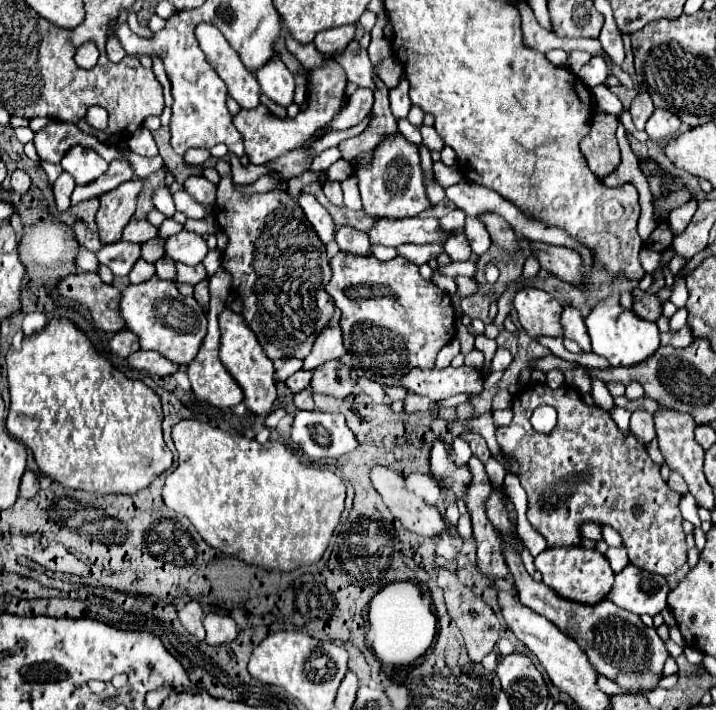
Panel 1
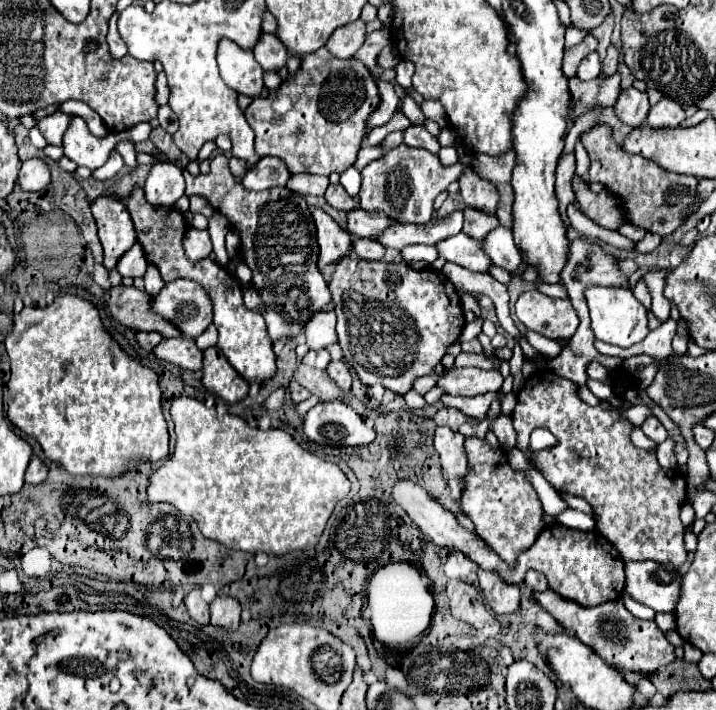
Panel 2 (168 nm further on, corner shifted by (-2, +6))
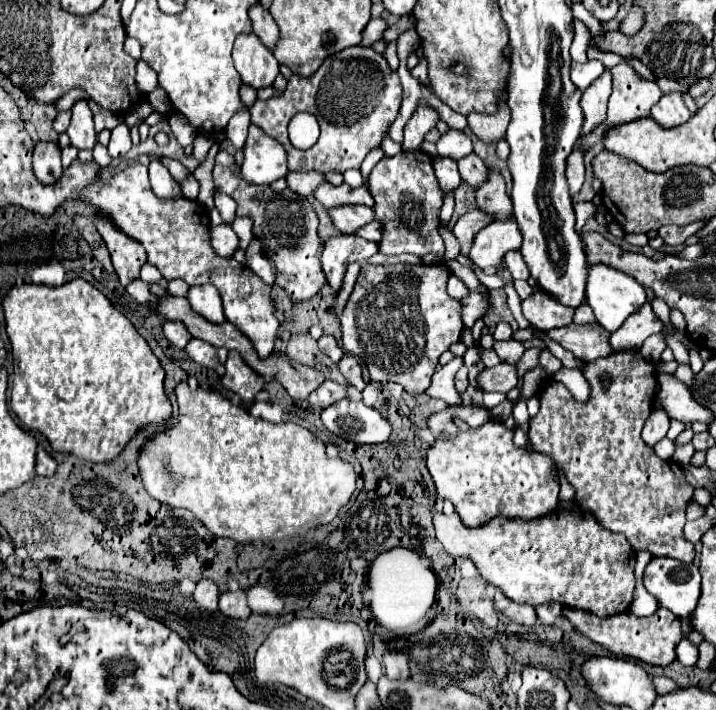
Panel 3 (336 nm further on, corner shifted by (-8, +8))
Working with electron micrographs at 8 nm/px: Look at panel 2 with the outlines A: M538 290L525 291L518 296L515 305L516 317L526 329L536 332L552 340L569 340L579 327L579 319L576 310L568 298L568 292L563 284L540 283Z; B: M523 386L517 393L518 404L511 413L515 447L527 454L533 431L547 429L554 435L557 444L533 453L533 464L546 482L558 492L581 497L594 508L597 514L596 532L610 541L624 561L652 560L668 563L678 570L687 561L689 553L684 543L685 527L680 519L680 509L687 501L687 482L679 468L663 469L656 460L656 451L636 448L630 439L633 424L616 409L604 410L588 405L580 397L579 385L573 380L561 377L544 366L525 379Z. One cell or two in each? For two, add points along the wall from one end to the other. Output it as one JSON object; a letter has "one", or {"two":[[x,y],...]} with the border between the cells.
{"A":{"two":[[538,290],[554,297],[567,298]]},"B":"one"}

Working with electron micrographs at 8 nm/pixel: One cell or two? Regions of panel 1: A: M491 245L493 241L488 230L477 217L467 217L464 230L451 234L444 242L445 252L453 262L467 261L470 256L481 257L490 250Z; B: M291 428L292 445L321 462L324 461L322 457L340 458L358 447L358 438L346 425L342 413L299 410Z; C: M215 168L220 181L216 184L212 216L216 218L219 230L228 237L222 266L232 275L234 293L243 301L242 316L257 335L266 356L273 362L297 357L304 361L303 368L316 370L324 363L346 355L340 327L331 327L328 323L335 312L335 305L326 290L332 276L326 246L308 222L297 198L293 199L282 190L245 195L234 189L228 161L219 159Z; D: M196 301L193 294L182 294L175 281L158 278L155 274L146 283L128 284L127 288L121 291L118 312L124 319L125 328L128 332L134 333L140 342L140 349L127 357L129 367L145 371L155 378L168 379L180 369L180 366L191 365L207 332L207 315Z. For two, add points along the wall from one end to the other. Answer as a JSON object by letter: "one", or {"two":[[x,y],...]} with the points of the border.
{"A":{"two":[[464,230],[468,243],[473,255]]},"B":"one","C":{"two":[[328,325],[317,335],[303,360]]},"D":{"two":[[140,348],[159,352],[179,366]]}}

